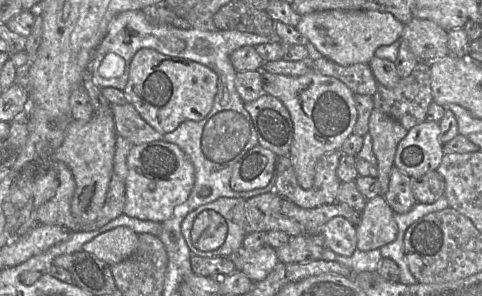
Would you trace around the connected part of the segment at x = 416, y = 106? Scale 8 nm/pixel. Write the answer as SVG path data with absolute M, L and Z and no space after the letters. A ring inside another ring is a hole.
M419 61L411 74L400 78L394 88L387 88L377 83L377 90L372 96L374 108L398 121L407 131L426 120L427 109L433 101L431 90L430 63Z

